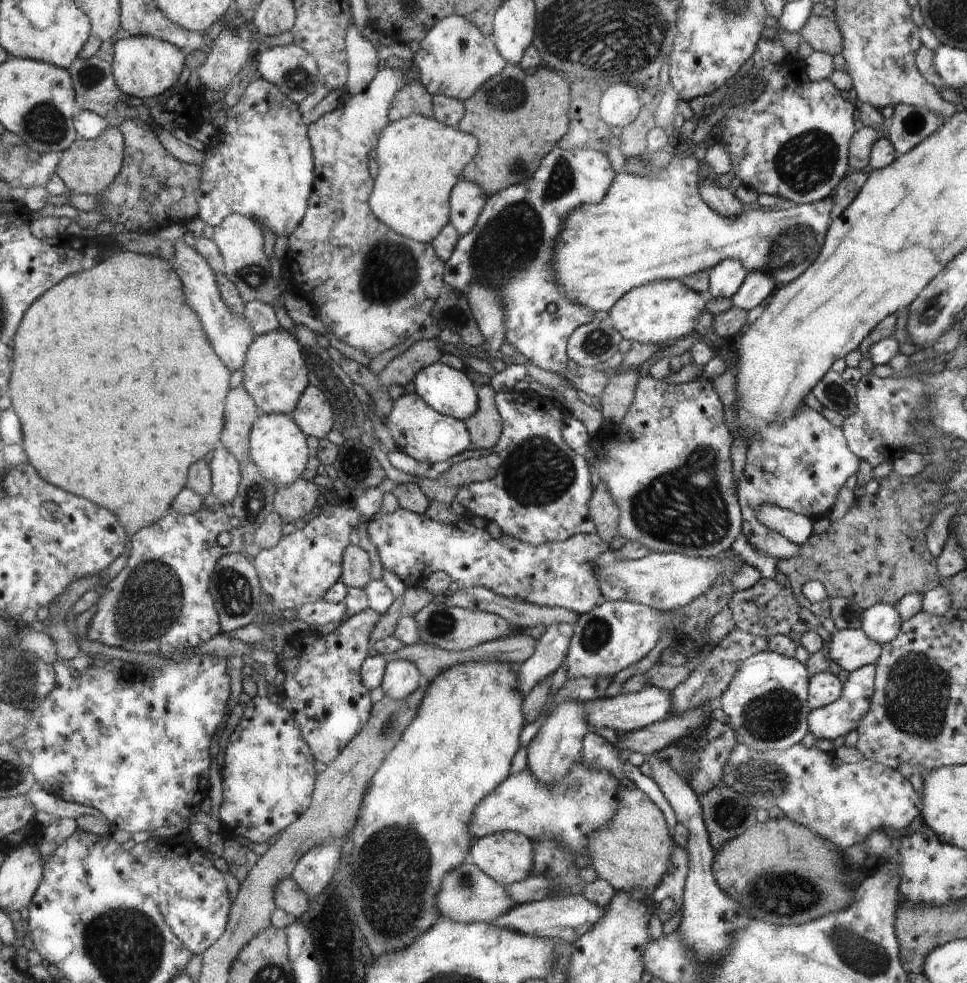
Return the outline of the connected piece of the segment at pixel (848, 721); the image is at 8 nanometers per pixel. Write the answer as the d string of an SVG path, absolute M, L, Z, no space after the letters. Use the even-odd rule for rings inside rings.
M868 664L859 668L858 671L851 672L846 682L844 682L844 694L842 698L835 700L834 704L811 710L810 723L811 731L816 738L824 740L836 740L838 736L847 736L855 730L871 708L872 695L874 694L876 664Z

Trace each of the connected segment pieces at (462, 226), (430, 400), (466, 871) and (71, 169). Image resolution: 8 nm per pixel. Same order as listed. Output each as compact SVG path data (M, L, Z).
M461 179L450 196L450 223L459 236L474 230L490 196L478 184Z
M435 362L423 368L413 382L416 394L428 405L436 412L456 416L456 420L470 419L479 408L476 390L464 370Z
M468 861L448 872L443 879L442 890L438 894L440 916L457 923L494 922L514 906L514 902L506 894L505 885L492 880L483 869Z
M110 126L99 139L79 139L65 151L57 174L76 194L100 195L122 174L127 159L127 138L121 127Z

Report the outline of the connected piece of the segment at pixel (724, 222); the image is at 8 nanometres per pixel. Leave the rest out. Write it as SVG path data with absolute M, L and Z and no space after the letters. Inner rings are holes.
M689 151L688 158L674 158L658 178L628 174L623 170L616 174L602 203L582 204L568 215L564 232L555 247L552 270L556 282L574 304L580 303L592 312L610 311L620 298L636 287L660 280L680 280L714 268L726 259L738 260L747 272L772 274L776 284L782 286L798 279L819 258L830 224L830 208L835 206L832 197L819 203L774 208L744 205L738 216L728 218L712 210L699 196L699 162Z

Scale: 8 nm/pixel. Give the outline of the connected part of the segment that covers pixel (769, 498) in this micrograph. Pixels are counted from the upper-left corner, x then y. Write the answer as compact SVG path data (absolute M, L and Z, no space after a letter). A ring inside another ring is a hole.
M809 406L792 412L792 415L784 416L780 424L772 424L771 427L764 428L756 438L748 438L746 466L739 482L739 504L742 506L744 517L742 534L746 536L756 553L777 559L798 556L800 548L797 544L790 542L780 532L770 530L758 522L756 508L762 504L772 504L772 506L808 516L812 520L816 516L824 517L824 514L834 506L840 486L848 480L850 474L858 470L858 464L860 464L855 453L848 450L846 439L843 429L836 428L823 413L812 410Z

